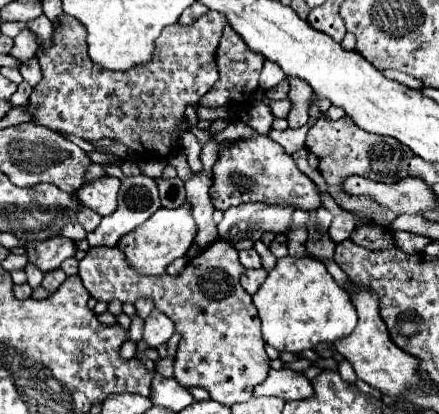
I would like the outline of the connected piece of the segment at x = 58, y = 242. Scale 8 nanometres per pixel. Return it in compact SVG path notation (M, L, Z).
M55 236L53 240L27 244L27 258L33 266L37 266L41 272L51 272L61 266L63 260L71 258L75 254L75 242L65 236Z

